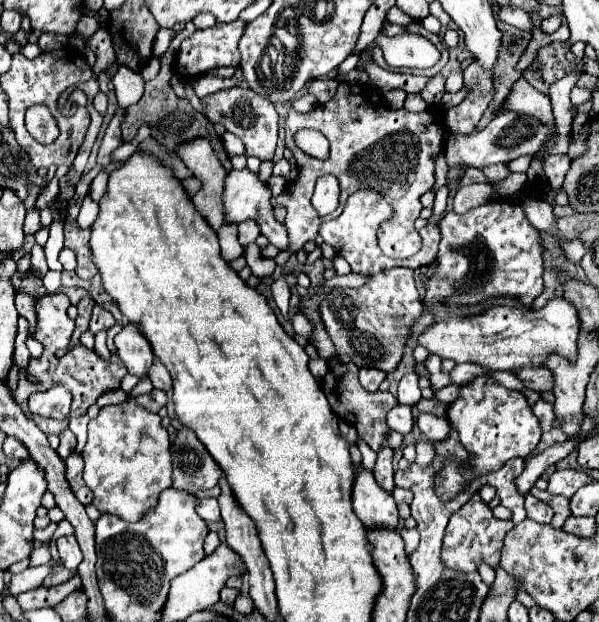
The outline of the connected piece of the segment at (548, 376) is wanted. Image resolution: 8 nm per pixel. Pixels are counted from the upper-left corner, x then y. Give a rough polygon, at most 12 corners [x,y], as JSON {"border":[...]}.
{"border":[[549,368],[519,370],[527,388],[553,390],[553,372]]}

